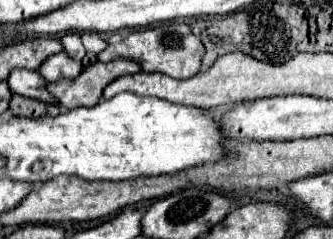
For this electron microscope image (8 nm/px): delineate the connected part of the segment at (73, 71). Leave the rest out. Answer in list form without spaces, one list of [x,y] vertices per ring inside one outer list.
[[[62,52],[62,54],[50,56],[38,68],[38,72],[46,78],[46,82],[56,82],[60,78],[76,78],[82,72],[82,68],[84,68],[82,62],[76,62],[70,56],[66,56],[66,52]]]

